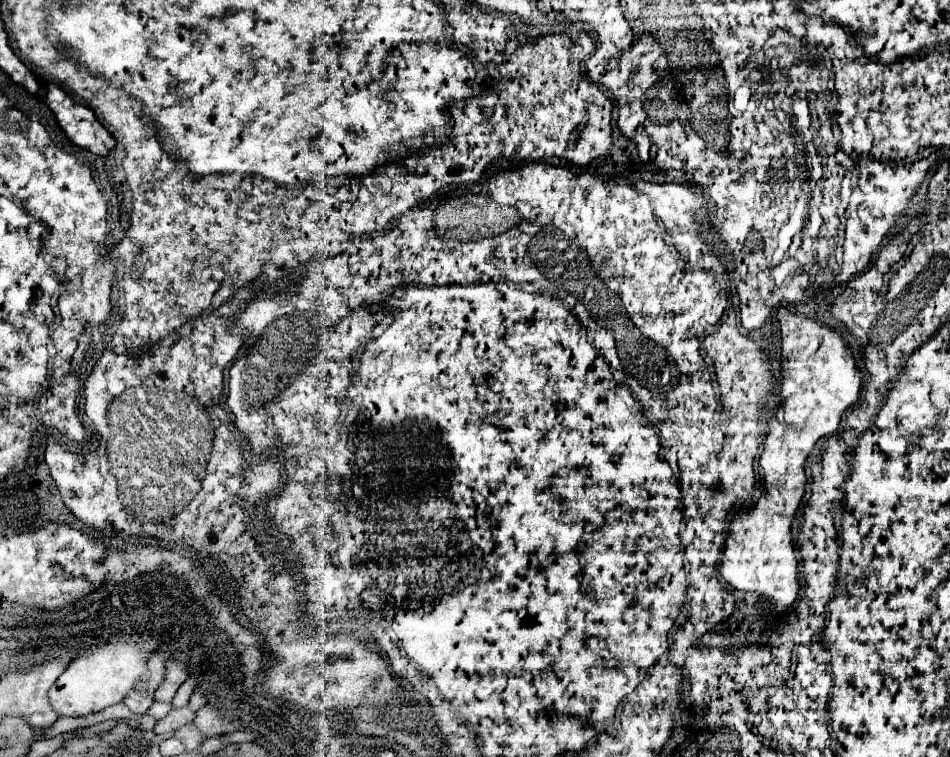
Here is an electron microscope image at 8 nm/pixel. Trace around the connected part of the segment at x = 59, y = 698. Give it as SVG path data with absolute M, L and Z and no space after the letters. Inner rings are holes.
M107 643L95 651L75 659L61 673L55 685L49 689L51 707L57 715L83 717L89 713L99 713L109 705L123 701L129 689L147 669L147 655L137 647L137 643Z

